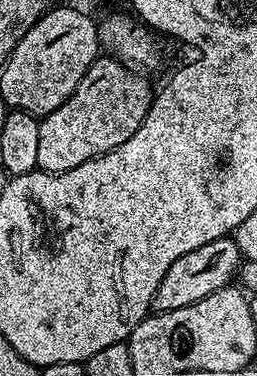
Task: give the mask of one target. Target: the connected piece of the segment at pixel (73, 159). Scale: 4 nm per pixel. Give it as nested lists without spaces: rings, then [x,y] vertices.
[[[99,57],[91,65],[91,69],[87,69],[83,81],[79,81],[75,93],[71,93],[71,97],[67,97],[67,101],[63,101],[59,109],[55,109],[40,120],[38,168],[43,171],[75,169],[75,165],[83,165],[83,161],[91,161],[123,145],[123,141],[127,141],[127,137],[131,137],[131,133],[135,133],[135,129],[143,125],[143,117],[147,117],[153,105],[155,91],[154,88],[149,88],[149,83],[144,78],[148,79],[144,74],[138,73],[134,68],[115,58]]]

